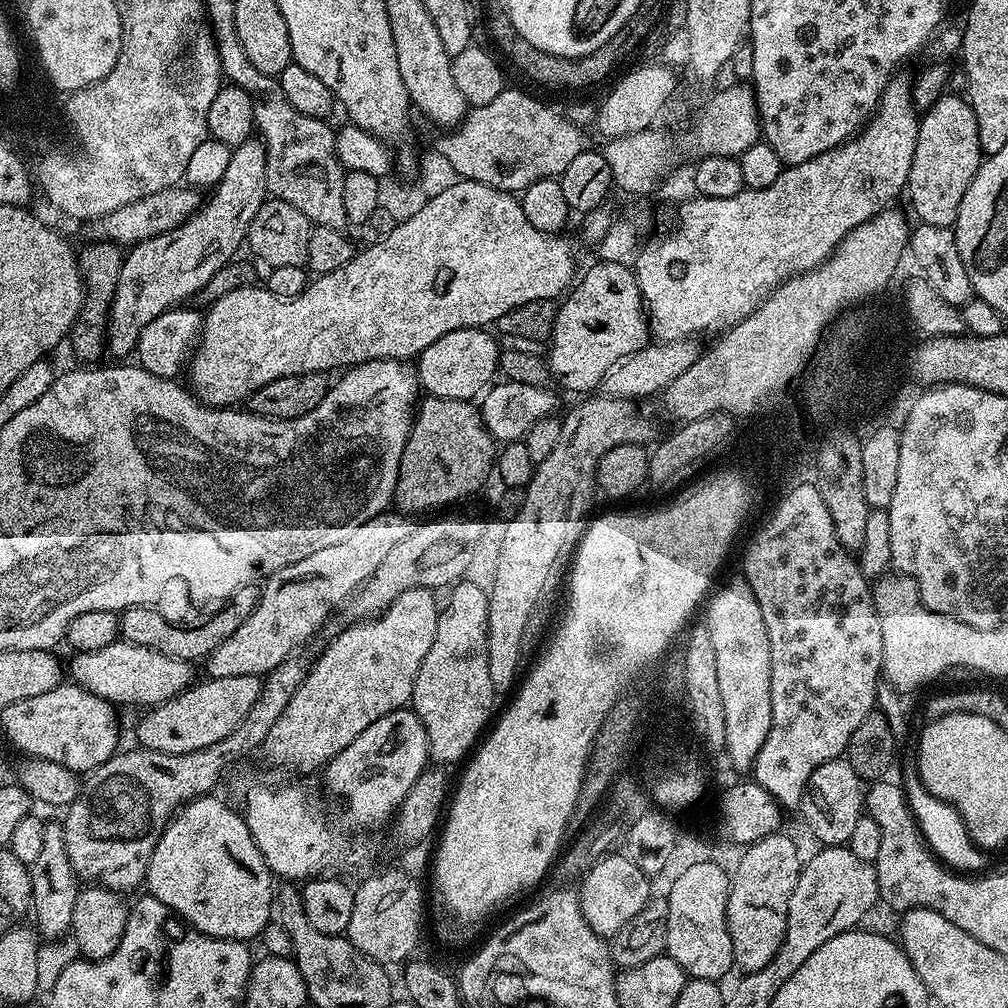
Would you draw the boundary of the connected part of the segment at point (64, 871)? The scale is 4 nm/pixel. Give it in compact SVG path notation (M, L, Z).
M45 823L42 850L38 853L38 859L30 865L28 877L32 887L30 912L31 915L36 915L35 931L45 941L56 940L59 936L67 937L72 927L74 902L78 898L81 885L78 883L76 872L70 864L67 844L64 841L64 829L59 823Z

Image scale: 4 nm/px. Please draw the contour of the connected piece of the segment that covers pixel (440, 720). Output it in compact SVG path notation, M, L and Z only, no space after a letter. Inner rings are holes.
M464 578L451 585L447 593L448 605L445 608L443 605L442 611L436 617L434 642L430 642L426 658L422 658L410 701L412 711L426 730L428 755L440 766L451 765L451 760L463 761L477 747L493 719L492 703L498 700L498 694L490 682L488 665L488 592L480 589L473 580Z

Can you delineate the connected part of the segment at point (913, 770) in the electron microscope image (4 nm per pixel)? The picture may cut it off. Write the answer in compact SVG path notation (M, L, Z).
M915 745L903 747L902 750L902 787L908 796L908 805L910 805L912 814L916 819L916 823L923 834L925 843L933 851L933 855L949 869L962 874L976 874L983 871L986 864L987 856L983 849L976 847L972 843L972 837L965 828L965 824L961 820L961 816L949 806L948 803L942 802L938 798L934 798L922 783L919 774L918 750Z

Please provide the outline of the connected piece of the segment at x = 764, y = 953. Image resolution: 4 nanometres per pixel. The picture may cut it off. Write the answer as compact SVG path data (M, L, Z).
M785 834L767 836L758 842L747 845L743 849L744 857L736 864L736 873L733 871L728 886L728 929L732 943L732 959L741 973L757 972L762 970L778 954L786 934L786 918L788 917L788 903L798 882L802 857L796 849L796 844Z

